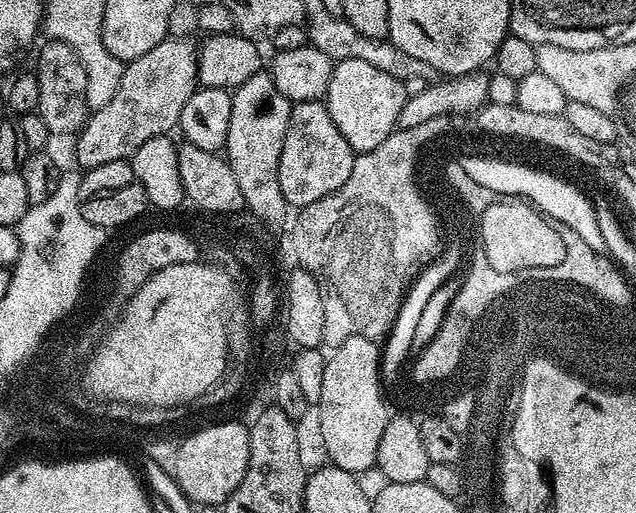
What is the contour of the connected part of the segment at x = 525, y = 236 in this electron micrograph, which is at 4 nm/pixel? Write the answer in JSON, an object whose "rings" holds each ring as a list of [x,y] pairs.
{"rings":[[[501,199],[490,202],[489,208],[481,211],[481,255],[497,271],[517,272],[536,269],[540,266],[555,266],[565,263],[566,236],[542,213],[520,199]]]}

